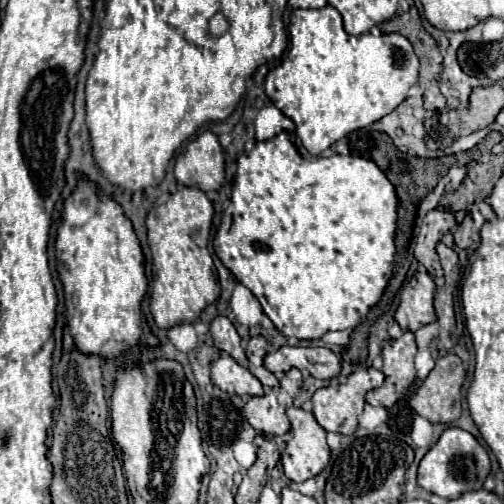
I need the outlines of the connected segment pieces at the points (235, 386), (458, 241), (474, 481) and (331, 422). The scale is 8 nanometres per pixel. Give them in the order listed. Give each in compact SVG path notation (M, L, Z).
M226 353L212 363L212 383L226 393L262 395L262 383Z
M474 207L468 211L463 222L459 224L454 233L455 245L461 249L467 249L474 242L480 241L480 229L488 219L483 216L480 207Z
M448 427L438 443L424 455L418 467L418 485L428 493L436 493L444 499L454 499L464 491L474 491L484 487L484 479L490 473L490 457L486 449L464 429Z
M362 367L362 369L354 371L344 385L318 389L312 395L312 405L314 405L312 413L314 413L316 421L322 425L324 431L332 431L332 433L340 433L340 435L352 435L358 427L358 415L364 409L366 393L380 387L382 383L384 383L384 373L382 371L376 371L374 367Z

